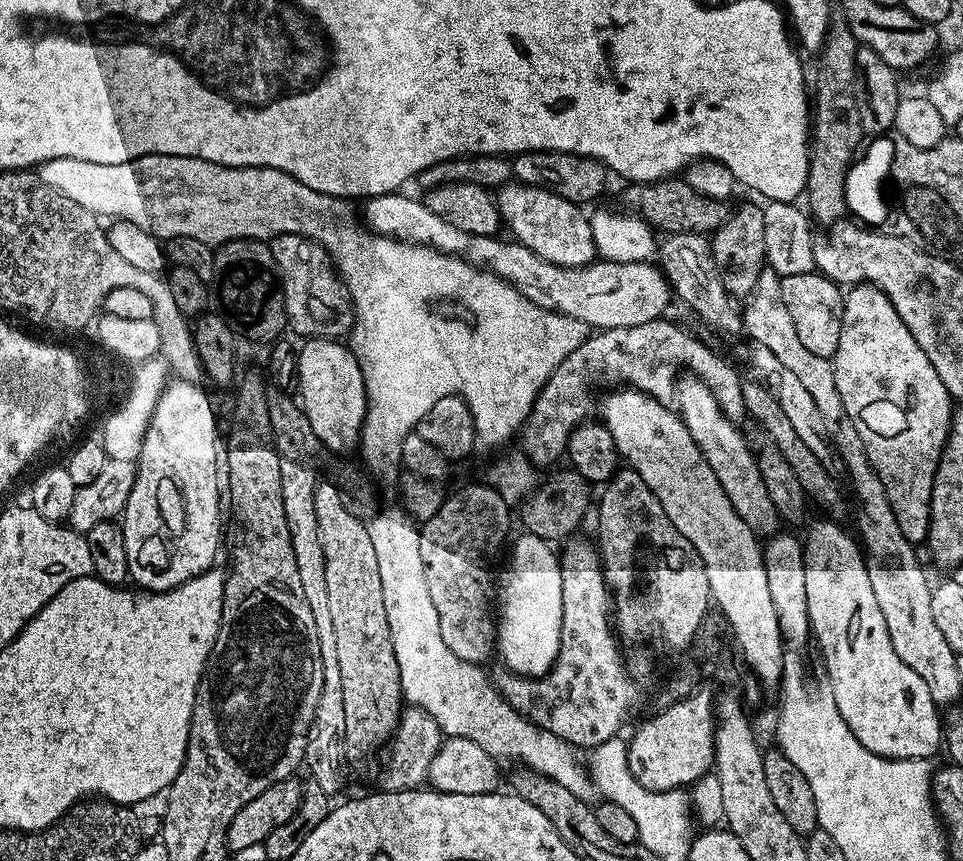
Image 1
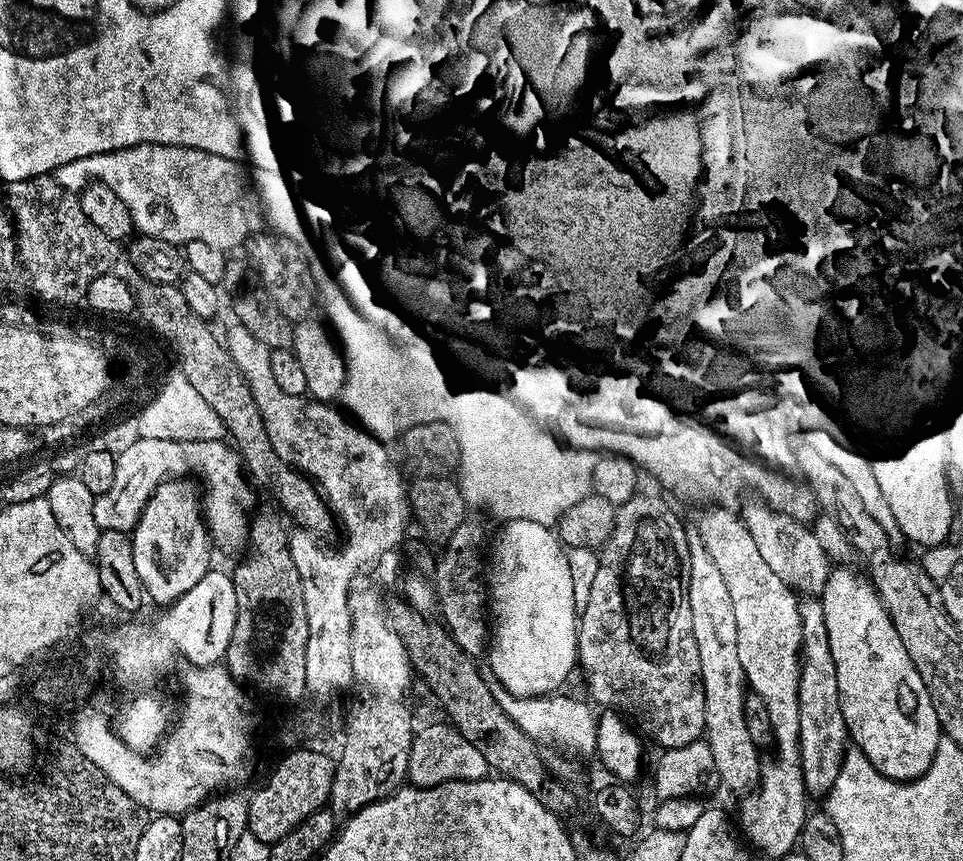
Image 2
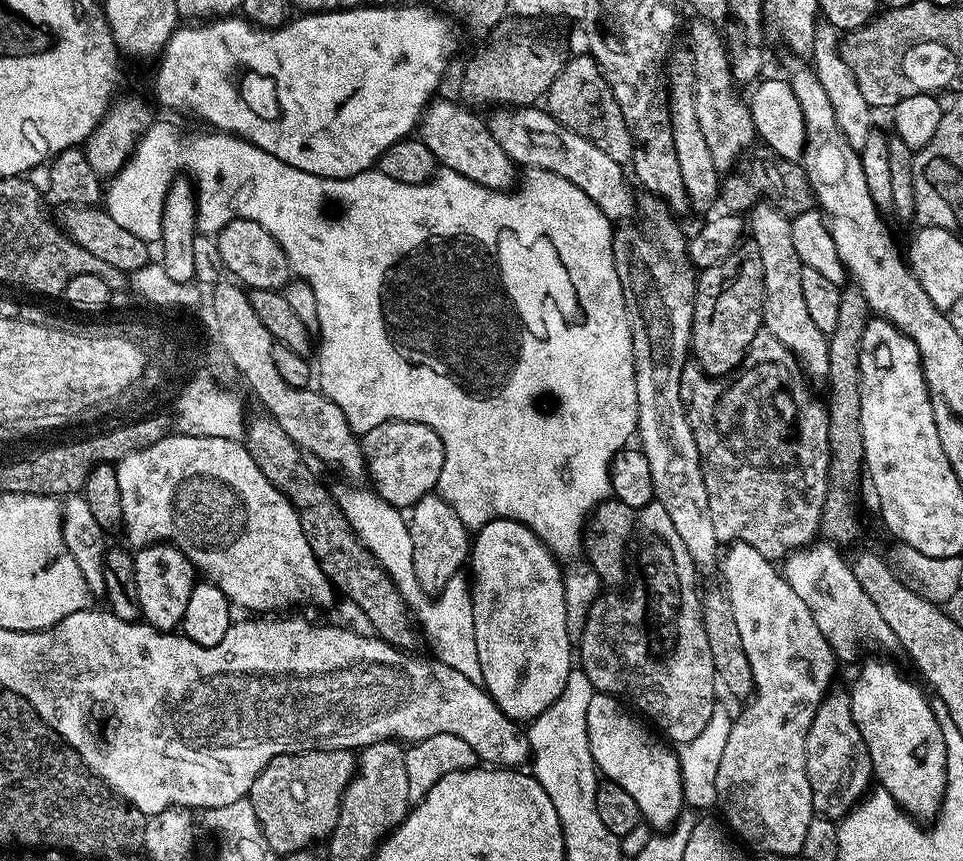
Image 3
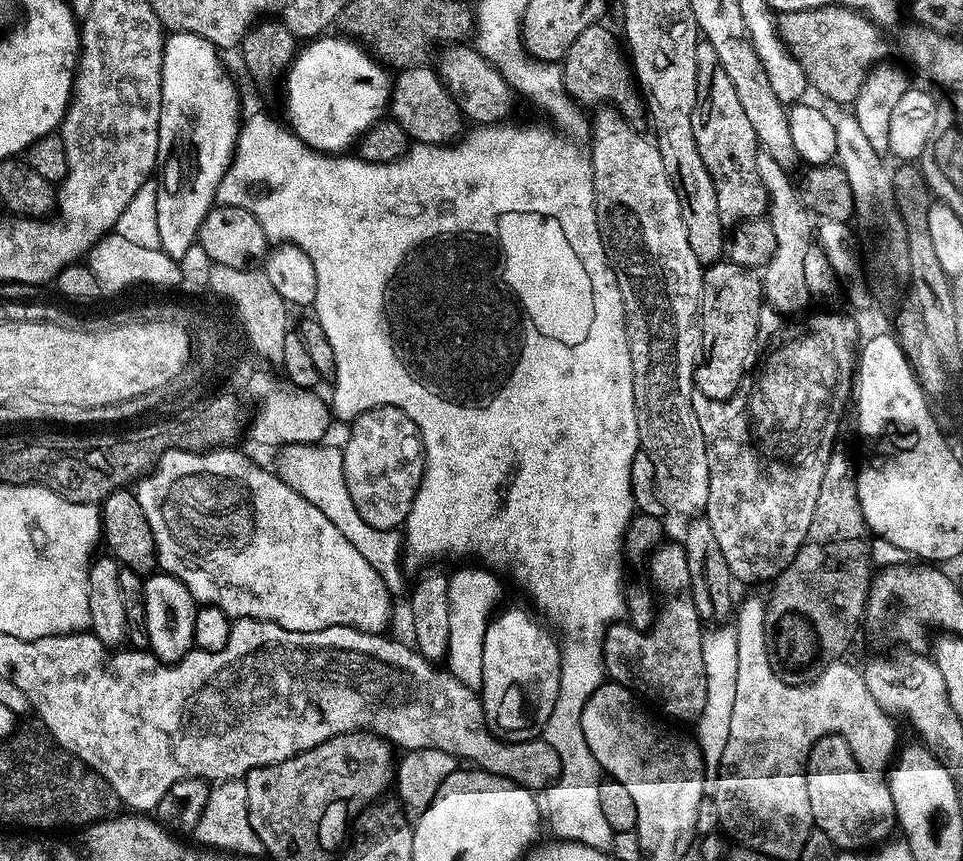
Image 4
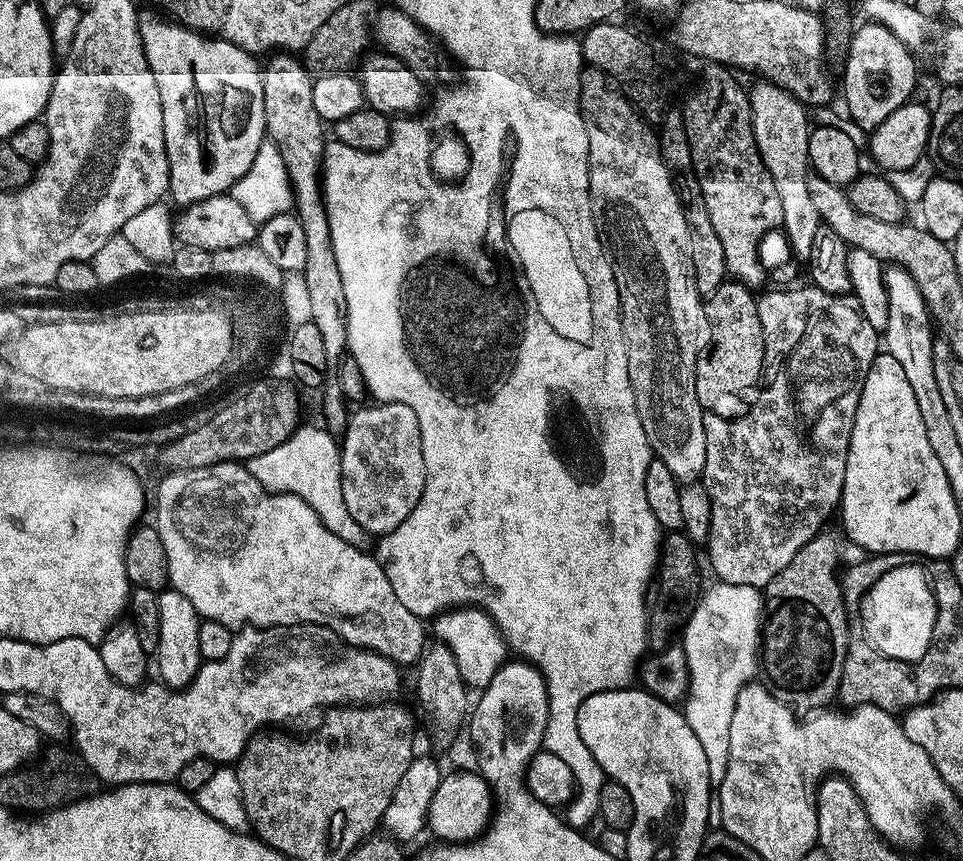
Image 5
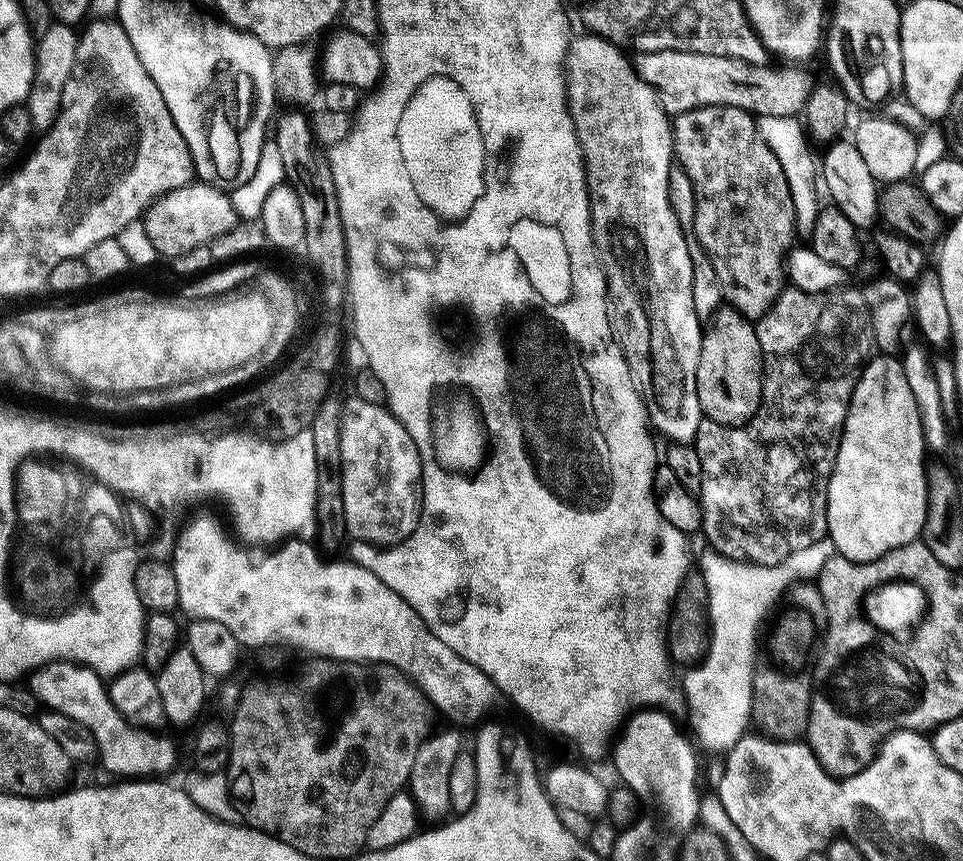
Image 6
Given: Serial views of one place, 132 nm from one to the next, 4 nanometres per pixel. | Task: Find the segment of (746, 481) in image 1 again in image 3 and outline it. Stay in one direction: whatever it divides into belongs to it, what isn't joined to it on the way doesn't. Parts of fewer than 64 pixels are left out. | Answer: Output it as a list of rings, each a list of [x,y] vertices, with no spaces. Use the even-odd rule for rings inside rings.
[[[832,542],[819,543],[801,546],[783,557],[782,575],[790,590],[794,590],[794,594],[806,602],[806,610],[810,610],[837,661],[854,659],[863,644],[868,648],[877,644],[888,652],[897,651],[900,643],[898,638],[894,638],[894,630],[886,626],[878,606],[870,602],[870,594],[858,586],[858,578],[854,578],[851,563],[840,557],[841,549]]]

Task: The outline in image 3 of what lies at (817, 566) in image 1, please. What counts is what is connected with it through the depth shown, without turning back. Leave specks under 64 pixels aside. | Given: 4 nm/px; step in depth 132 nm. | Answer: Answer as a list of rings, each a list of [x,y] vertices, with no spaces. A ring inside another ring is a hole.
[[[868,660],[861,666],[860,673],[856,676],[856,685],[850,688],[850,695],[852,717],[858,726],[858,734],[862,734],[866,742],[872,775],[878,781],[879,787],[890,793],[894,802],[909,816],[920,822],[932,822],[940,810],[946,790],[946,742],[944,731],[940,728],[938,712],[928,705],[928,700],[924,697],[925,689],[921,688],[914,681],[907,680],[894,665],[887,664],[884,660]]]

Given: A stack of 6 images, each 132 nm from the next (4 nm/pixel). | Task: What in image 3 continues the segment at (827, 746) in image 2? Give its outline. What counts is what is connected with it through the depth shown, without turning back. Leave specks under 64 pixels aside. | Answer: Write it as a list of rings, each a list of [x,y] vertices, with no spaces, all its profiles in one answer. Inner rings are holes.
[[[839,686],[833,687],[824,697],[820,708],[808,727],[806,734],[806,778],[808,779],[808,795],[810,808],[816,816],[827,816],[828,819],[839,821],[848,815],[861,800],[864,799],[873,783],[872,763],[870,754],[866,750],[866,742],[862,734],[858,734],[858,726],[852,717],[852,698],[847,691]]]

